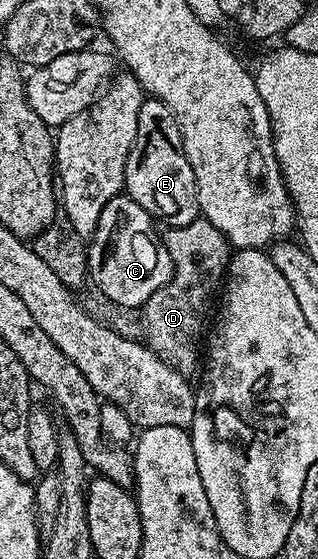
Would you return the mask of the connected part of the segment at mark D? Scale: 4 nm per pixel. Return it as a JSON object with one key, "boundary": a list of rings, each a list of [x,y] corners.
{"boundary":[[[203,218],[190,222],[190,226],[165,227],[162,239],[172,255],[172,280],[139,309],[140,324],[144,327],[142,340],[162,362],[174,370],[192,374],[202,360],[202,341],[206,336],[204,319],[208,316],[212,295],[225,279],[230,245],[222,230]]]}

